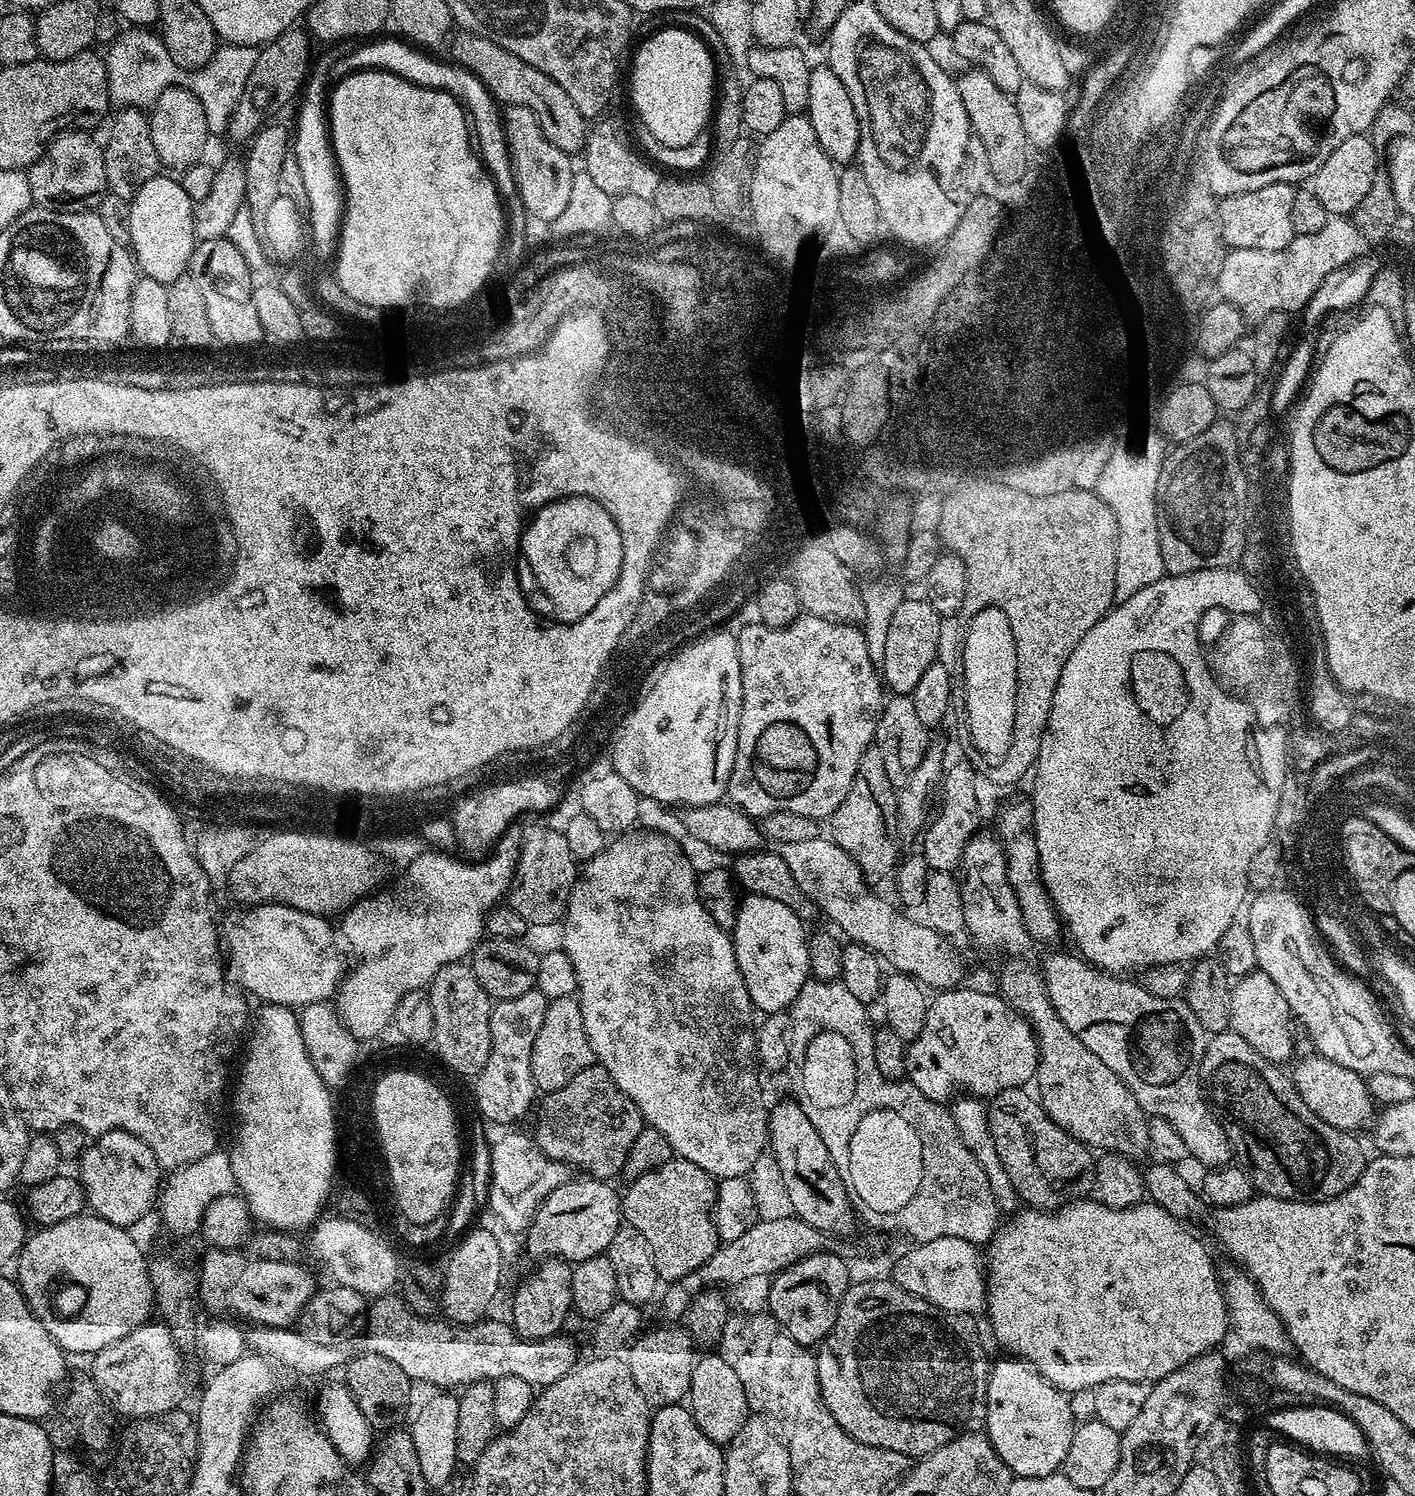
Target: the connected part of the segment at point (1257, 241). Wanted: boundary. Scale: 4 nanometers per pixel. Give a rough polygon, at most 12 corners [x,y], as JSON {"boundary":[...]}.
{"boundary":[[1295,187],[1226,197],[1221,241],[1280,250],[1293,240]]}

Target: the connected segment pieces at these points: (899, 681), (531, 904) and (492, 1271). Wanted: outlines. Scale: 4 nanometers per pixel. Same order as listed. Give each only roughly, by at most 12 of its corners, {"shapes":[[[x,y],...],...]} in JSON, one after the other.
{"shapes":[[[904,598],[890,618],[882,680],[911,694],[937,663],[942,618]],[[528,828],[506,897],[559,925],[578,875],[563,831]],[[473,1227],[443,1269],[455,1324],[489,1315],[500,1288],[497,1233]]]}

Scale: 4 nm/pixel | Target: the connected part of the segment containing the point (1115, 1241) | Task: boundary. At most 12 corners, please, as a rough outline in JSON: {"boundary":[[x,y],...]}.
{"boundary":[[1160,1204],[1020,1210],[986,1245],[1005,1353],[1060,1392],[1230,1332]]}

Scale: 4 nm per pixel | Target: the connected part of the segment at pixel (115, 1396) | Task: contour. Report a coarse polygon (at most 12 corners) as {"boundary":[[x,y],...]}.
{"boundary":[[138,1326],[90,1368],[124,1412],[181,1407],[173,1329]]}

